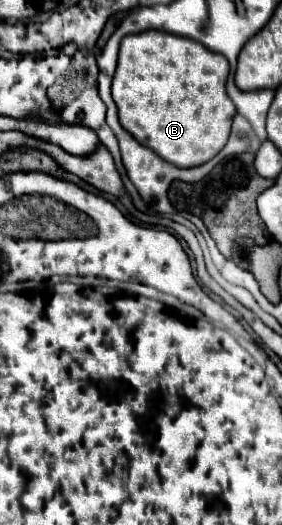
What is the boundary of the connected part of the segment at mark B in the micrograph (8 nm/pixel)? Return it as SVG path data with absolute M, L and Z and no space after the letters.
M143 31L127 35L121 41L119 65L113 75L111 95L119 109L119 123L129 131L141 145L147 145L159 157L177 167L189 169L213 159L227 143L231 131L231 119L235 115L235 105L227 97L225 83L229 75L229 61L205 49L197 41L177 37L163 31Z

